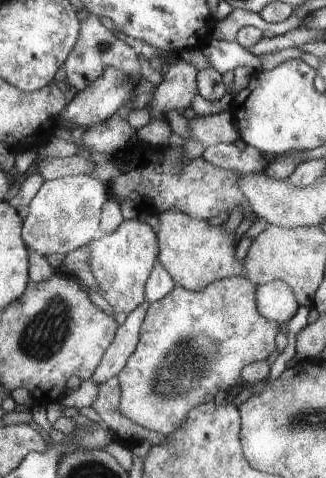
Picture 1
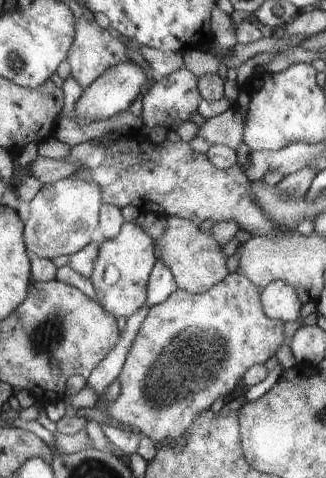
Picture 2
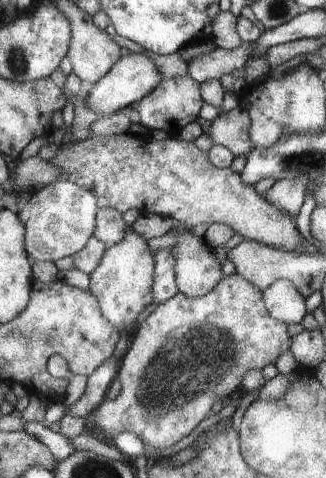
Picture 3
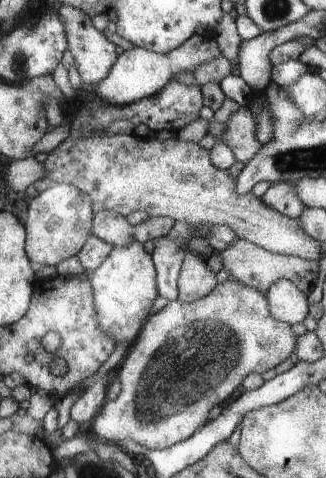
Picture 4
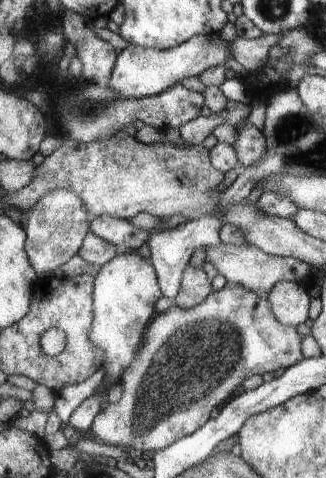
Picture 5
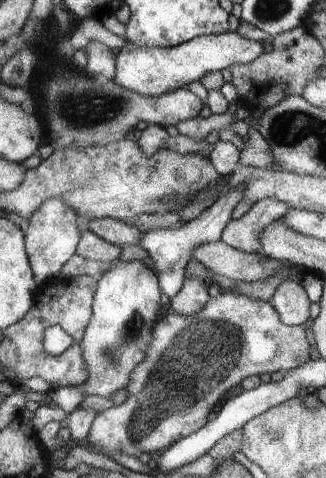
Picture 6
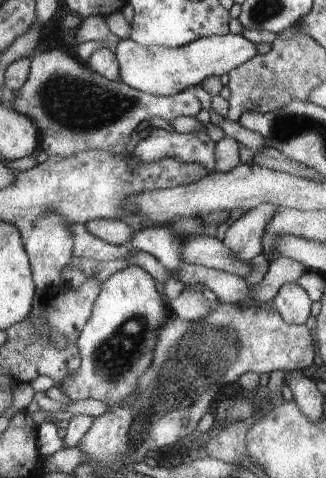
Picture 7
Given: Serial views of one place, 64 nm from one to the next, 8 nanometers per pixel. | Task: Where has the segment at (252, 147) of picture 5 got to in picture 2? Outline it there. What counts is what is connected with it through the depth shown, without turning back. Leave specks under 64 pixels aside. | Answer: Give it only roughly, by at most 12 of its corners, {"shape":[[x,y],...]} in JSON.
{"shape":[[229,108],[207,118],[197,138],[237,150],[243,142],[243,114]]}

